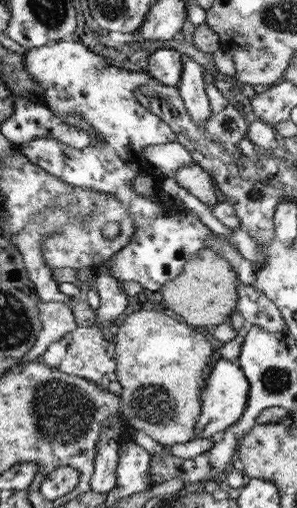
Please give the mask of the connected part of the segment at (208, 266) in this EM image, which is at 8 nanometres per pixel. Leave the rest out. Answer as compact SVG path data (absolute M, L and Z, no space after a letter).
M210 251L208 254L190 260L185 265L183 273L166 281L158 291L162 295L165 305L180 315L184 322L199 330L209 331L221 323L229 323L229 315L233 313L235 303L239 300L237 279L238 275L233 270L233 266L225 258L219 258L217 254Z

